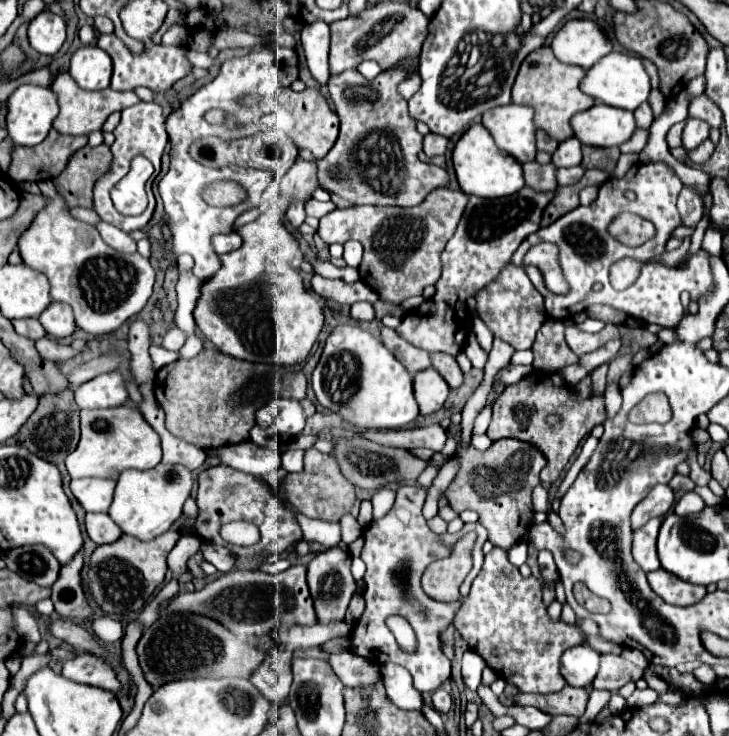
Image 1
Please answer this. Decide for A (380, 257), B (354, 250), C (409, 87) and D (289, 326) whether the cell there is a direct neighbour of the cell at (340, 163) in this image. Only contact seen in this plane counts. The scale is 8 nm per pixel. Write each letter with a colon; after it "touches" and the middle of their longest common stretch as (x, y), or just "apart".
A: touches (392, 205)
B: apart
C: touches (398, 91)
D: touches (315, 167)

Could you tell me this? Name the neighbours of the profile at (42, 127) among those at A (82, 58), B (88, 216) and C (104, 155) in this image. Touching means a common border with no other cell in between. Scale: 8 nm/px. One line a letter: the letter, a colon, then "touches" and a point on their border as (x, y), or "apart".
A: apart
B: apart
C: apart

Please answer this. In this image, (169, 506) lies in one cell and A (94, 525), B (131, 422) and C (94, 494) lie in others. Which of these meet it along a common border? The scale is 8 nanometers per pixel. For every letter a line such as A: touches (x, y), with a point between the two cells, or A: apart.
A: touches (114, 522)
B: touches (138, 469)
C: touches (112, 497)

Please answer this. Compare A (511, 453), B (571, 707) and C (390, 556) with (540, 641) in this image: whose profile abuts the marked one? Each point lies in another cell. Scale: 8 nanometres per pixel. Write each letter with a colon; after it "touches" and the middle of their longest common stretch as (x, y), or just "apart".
A: touches (500, 547)
B: touches (545, 693)
C: touches (475, 576)

